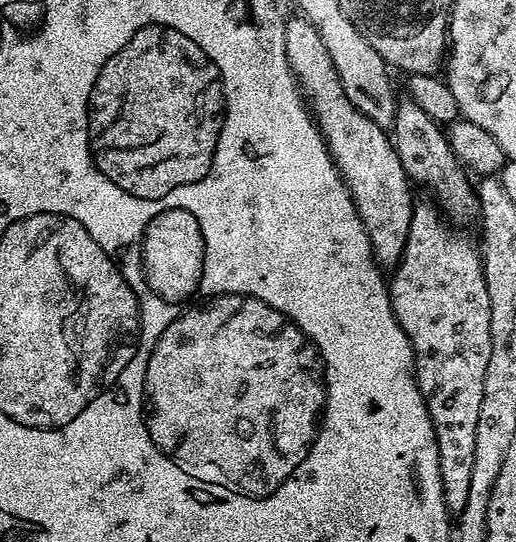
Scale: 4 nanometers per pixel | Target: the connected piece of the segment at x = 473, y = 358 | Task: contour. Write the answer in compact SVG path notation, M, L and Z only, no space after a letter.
M416 203L411 209L409 234L403 247L403 257L399 259L394 269L395 277L390 277L389 291L391 293L391 309L401 326L403 335L411 340L411 349L415 355L415 381L421 390L423 399L427 401L429 418L433 422L433 430L437 438L437 454L441 466L441 482L443 483L443 497L447 503L448 513L457 514L465 506L465 498L469 494L469 478L473 475L473 462L475 461L475 443L477 442L477 422L481 414L481 398L485 394L485 374L491 357L491 303L489 290L483 277L483 258L478 247L475 248L463 236L458 236L456 229L441 215L440 209L434 203Z

